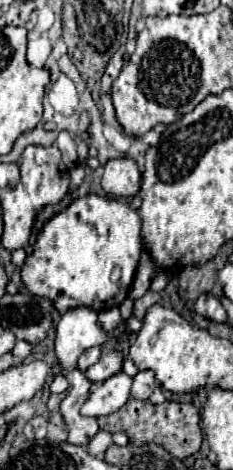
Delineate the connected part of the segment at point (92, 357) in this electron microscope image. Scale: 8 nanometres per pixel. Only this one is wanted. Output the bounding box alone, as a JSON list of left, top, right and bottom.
[78,347,100,373]

